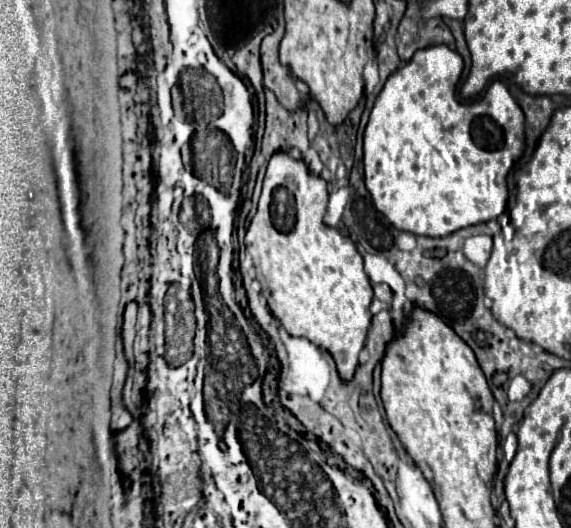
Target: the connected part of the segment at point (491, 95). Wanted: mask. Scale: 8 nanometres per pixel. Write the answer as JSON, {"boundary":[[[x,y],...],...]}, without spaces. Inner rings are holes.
{"boundary":[[[434,45],[434,47],[426,47],[426,49],[418,49],[418,53],[414,53],[414,57],[396,73],[392,73],[384,85],[384,89],[380,91],[374,109],[370,113],[370,121],[366,125],[364,131],[364,167],[366,167],[366,187],[372,195],[374,207],[386,215],[386,219],[400,231],[408,231],[414,235],[426,235],[426,237],[444,237],[450,235],[462,227],[468,225],[476,225],[476,223],[486,223],[490,219],[496,219],[500,213],[504,213],[507,208],[508,187],[506,183],[506,175],[512,167],[512,163],[522,155],[524,151],[524,115],[522,109],[516,105],[514,97],[508,93],[506,85],[502,81],[490,83],[490,87],[486,89],[484,97],[480,101],[470,101],[470,103],[462,103],[456,97],[456,85],[458,79],[462,75],[462,67],[464,61],[460,57],[458,51],[452,51],[448,45]]]}

